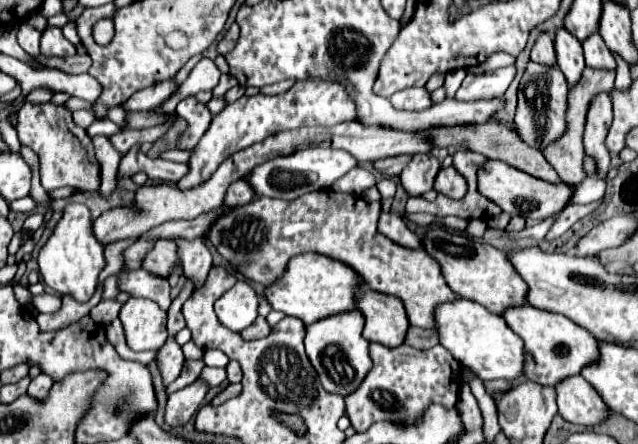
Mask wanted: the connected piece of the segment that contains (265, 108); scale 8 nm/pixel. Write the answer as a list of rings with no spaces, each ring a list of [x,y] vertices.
[[[303,80],[295,82],[291,90],[279,96],[265,96],[265,94],[257,94],[251,98],[243,96],[237,102],[227,104],[219,114],[213,116],[211,128],[203,134],[193,156],[189,158],[189,174],[177,182],[177,188],[195,188],[195,184],[203,184],[203,180],[207,180],[207,176],[211,176],[211,172],[215,172],[227,156],[255,142],[261,142],[279,130],[289,130],[299,126],[331,126],[353,118],[355,118],[355,104],[347,96],[345,86],[339,82]]]

